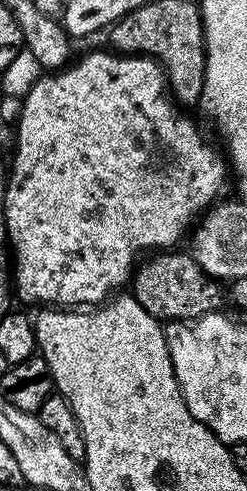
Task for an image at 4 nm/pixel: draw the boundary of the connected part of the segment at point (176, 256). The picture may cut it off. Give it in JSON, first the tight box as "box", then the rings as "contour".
{"box":[131,249,222,321],"contour":[[[167,249],[154,254],[145,265],[140,264],[134,272],[131,281],[131,293],[136,297],[141,305],[158,320],[165,319],[189,319],[185,321],[195,321],[204,315],[217,313],[221,307],[221,287],[222,284],[217,279],[203,271],[192,254],[181,252],[181,249]]]}

